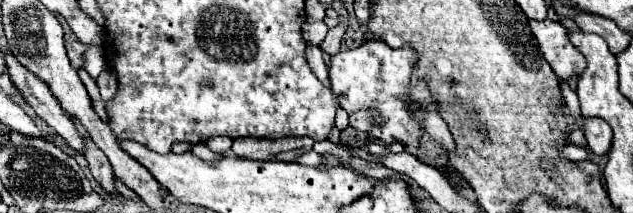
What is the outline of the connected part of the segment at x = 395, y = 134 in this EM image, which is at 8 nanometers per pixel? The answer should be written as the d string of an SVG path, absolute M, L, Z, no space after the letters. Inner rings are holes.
M367 40L359 48L339 52L331 58L331 88L341 108L349 114L349 122L355 130L365 132L383 144L401 142L405 152L413 154L423 164L437 168L441 174L449 174L459 186L469 186L457 170L449 168L447 152L455 150L455 142L439 114L437 102L431 98L429 84L423 78L417 80L415 86L411 84L417 58L419 56L411 46L391 48L383 40Z

